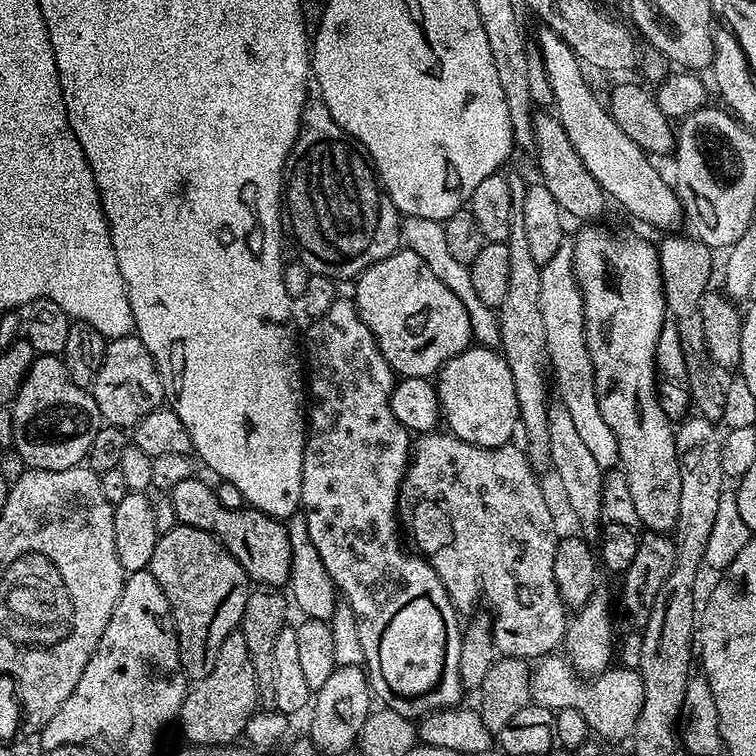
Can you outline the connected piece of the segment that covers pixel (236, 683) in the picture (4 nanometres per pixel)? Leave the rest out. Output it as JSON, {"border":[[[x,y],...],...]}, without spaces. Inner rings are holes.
{"border":[[[237,630],[228,635],[226,642],[222,642],[214,670],[191,685],[180,707],[178,725],[189,745],[219,748],[239,741],[236,739],[244,736],[244,727],[257,711],[254,665],[243,634]]]}

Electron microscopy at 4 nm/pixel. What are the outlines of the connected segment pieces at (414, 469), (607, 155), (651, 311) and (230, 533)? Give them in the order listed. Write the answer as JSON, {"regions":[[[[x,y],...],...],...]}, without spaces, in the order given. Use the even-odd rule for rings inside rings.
{"regions":[[[[444,430],[417,435],[404,481],[400,484],[398,520],[418,547],[440,548],[430,556],[430,563],[438,578],[442,578],[442,586],[446,586],[457,613],[473,611],[476,591],[480,588],[492,607],[490,619],[497,653],[501,657],[517,656],[520,660],[532,662],[561,647],[569,617],[554,582],[554,554],[558,539],[556,520],[544,497],[544,488],[536,477],[539,476],[537,469],[528,461],[527,451],[514,445],[509,442],[497,448],[483,448],[462,442]]],[[[546,27],[539,29],[540,33],[536,38],[540,42],[538,51],[546,66],[546,76],[550,78],[550,90],[554,90],[554,115],[562,122],[566,134],[570,134],[570,142],[574,150],[578,150],[578,158],[582,158],[582,166],[594,174],[598,186],[602,186],[605,197],[617,200],[630,215],[636,220],[641,220],[644,224],[649,224],[652,228],[668,228],[664,230],[676,230],[684,220],[684,207],[680,205],[680,199],[676,196],[675,187],[671,183],[664,181],[664,176],[655,168],[653,157],[644,152],[638,146],[638,142],[630,142],[626,134],[622,134],[622,129],[612,121],[605,103],[600,101],[592,94],[587,80],[584,78],[585,66],[576,56],[574,50]]],[[[584,226],[572,244],[572,261],[576,281],[584,299],[584,333],[590,350],[590,362],[594,366],[594,386],[598,398],[598,410],[612,427],[618,438],[619,467],[629,486],[630,499],[638,512],[641,525],[648,532],[668,534],[673,531],[679,516],[682,486],[679,482],[678,458],[675,452],[673,425],[662,414],[658,402],[658,369],[656,347],[658,334],[666,323],[663,294],[663,278],[660,273],[657,245],[647,244],[640,236],[615,236],[604,228]]],[[[195,475],[186,478],[186,482],[178,482],[178,486],[172,488],[170,499],[174,506],[177,524],[211,532],[223,544],[224,549],[239,562],[242,570],[246,570],[253,585],[267,586],[272,590],[287,585],[292,551],[288,529],[281,521],[260,512],[257,508],[222,506],[215,491],[198,482]]]]}

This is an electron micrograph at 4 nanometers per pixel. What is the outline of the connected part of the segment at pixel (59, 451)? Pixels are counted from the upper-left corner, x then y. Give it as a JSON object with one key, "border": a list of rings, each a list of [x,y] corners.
{"border":[[[37,355],[32,368],[18,390],[16,400],[10,405],[14,438],[12,448],[22,456],[28,468],[38,470],[66,470],[83,465],[88,459],[90,445],[94,442],[94,434],[102,427],[100,419],[101,405],[96,404],[93,393],[86,388],[74,386],[70,382],[70,374],[66,374],[66,366],[60,356]]]}

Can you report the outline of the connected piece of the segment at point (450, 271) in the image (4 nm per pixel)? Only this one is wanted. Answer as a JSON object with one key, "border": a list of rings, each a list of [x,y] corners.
{"border":[[[406,216],[400,221],[400,239],[403,247],[414,250],[426,266],[434,273],[434,278],[442,282],[449,290],[454,290],[458,294],[458,302],[466,306],[466,314],[470,314],[470,326],[472,327],[472,339],[480,346],[496,346],[500,343],[500,317],[497,309],[486,306],[482,298],[478,298],[478,290],[468,273],[469,265],[457,262],[450,255],[450,245],[446,243],[446,230],[439,220],[430,218],[418,218],[417,216]]]}

